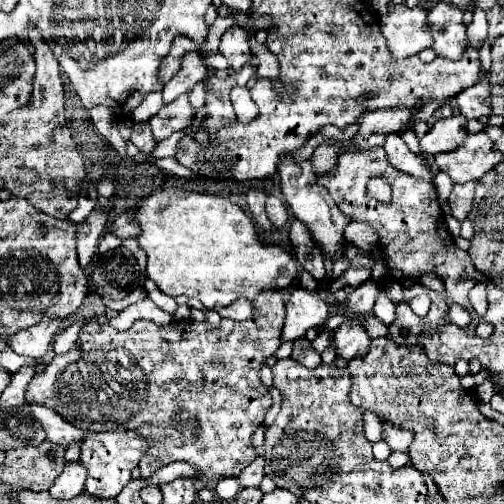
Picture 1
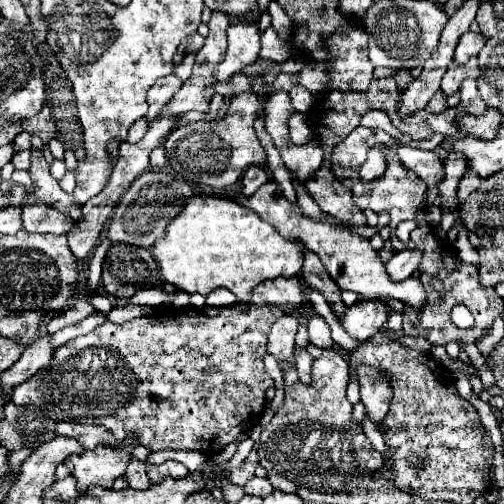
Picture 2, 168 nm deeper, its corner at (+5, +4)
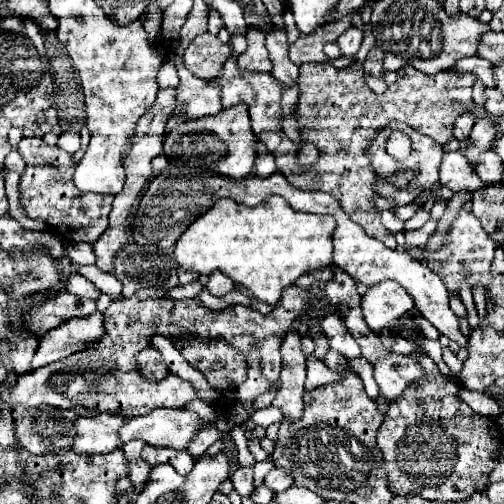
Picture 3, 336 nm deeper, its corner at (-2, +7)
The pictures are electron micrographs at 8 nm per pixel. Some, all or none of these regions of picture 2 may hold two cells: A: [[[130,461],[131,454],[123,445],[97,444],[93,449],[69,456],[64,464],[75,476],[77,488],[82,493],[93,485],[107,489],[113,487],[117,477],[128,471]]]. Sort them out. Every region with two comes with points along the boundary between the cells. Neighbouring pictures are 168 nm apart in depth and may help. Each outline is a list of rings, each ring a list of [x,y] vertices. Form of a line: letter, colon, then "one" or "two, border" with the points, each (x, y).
A: one

